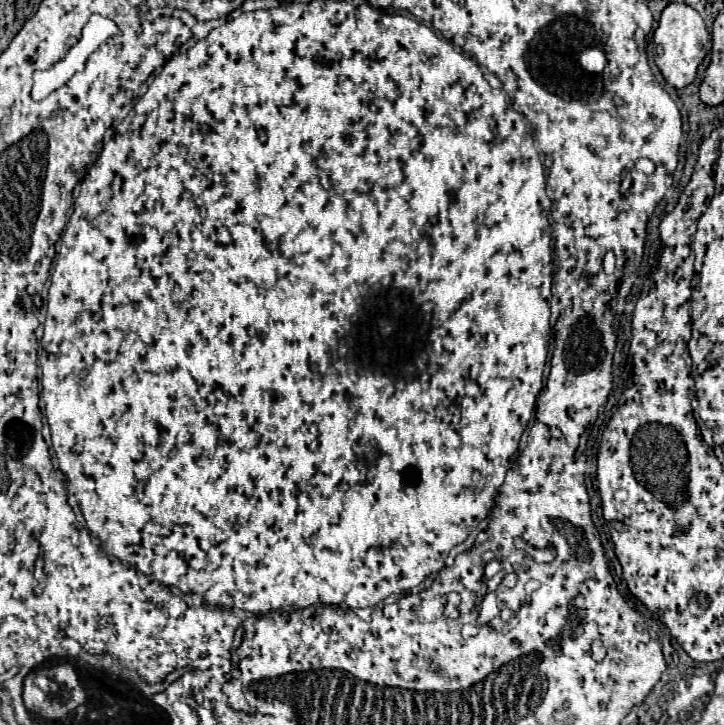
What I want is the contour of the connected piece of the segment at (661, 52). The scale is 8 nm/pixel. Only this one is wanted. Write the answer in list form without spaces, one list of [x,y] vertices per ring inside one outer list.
[[[669,4],[661,18],[659,18],[659,26],[653,34],[653,42],[655,42],[655,64],[661,70],[663,78],[673,86],[673,88],[685,88],[687,84],[691,84],[695,80],[697,74],[697,66],[701,64],[701,60],[705,58],[705,46],[703,46],[703,38],[707,36],[707,26],[701,18],[701,14],[687,6],[687,4]]]

